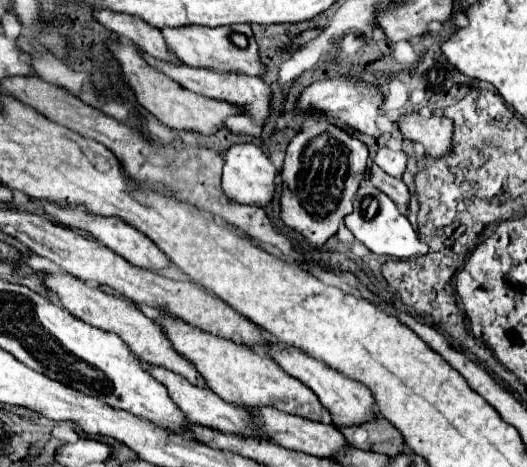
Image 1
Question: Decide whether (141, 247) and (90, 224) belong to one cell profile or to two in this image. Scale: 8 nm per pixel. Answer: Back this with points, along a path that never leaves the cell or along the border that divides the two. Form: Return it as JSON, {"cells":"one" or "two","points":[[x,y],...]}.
{"cells":"one","points":[[139,241]]}

